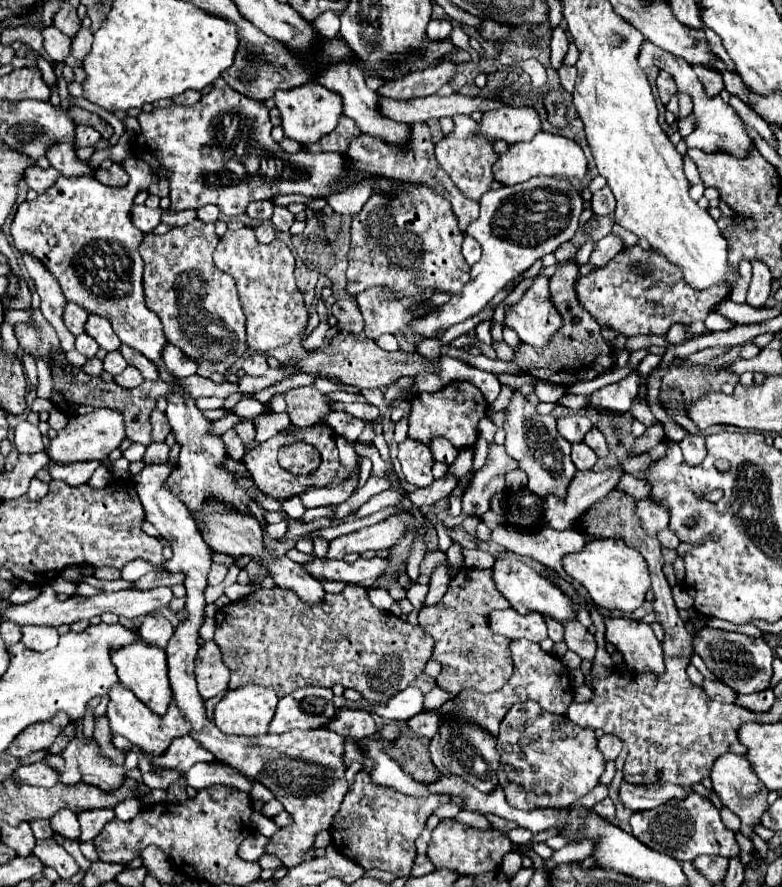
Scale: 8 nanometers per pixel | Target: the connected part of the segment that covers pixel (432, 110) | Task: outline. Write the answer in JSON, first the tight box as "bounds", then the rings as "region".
{"bounds":[378,92,504,124],"region":[[[456,92],[448,98],[434,94],[426,98],[414,98],[410,102],[398,102],[398,100],[380,96],[378,104],[382,106],[382,114],[386,114],[386,118],[394,118],[396,122],[402,122],[402,124],[426,122],[430,118],[442,118],[442,116],[454,116],[454,114],[472,114],[474,110],[486,112],[486,110],[504,106],[500,100],[480,98],[480,96],[462,96]]]}

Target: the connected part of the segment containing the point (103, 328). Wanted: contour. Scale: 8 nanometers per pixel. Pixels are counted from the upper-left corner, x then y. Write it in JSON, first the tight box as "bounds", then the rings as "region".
{"bounds":[84,314,120,352],"region":[[[92,314],[92,316],[88,318],[84,330],[86,330],[86,334],[90,334],[90,336],[100,344],[100,348],[104,348],[104,350],[108,350],[108,352],[120,348],[120,340],[118,340],[118,336],[114,334],[110,322],[106,322],[106,318]]]}

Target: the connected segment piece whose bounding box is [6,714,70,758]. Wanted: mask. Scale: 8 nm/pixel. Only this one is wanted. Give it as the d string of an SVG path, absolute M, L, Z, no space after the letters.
M56 714L52 720L28 726L26 730L22 730L22 734L18 734L18 738L14 738L14 742L10 742L10 746L6 748L6 754L22 758L32 752L44 750L54 742L54 738L68 724L70 724L70 718L66 718L66 714Z

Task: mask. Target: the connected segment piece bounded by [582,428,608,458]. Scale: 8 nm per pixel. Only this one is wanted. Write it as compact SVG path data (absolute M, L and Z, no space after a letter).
M590 428L590 434L586 434L586 438L582 442L588 444L596 452L598 458L604 458L608 454L608 446L606 446L604 434L598 428Z

